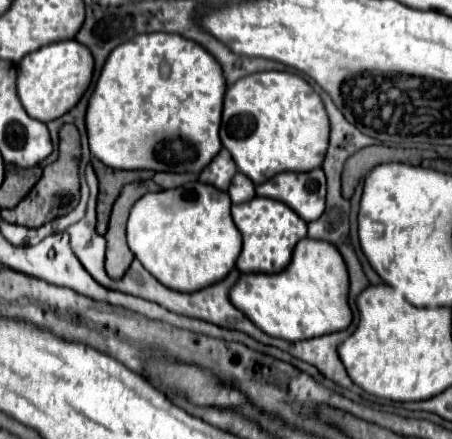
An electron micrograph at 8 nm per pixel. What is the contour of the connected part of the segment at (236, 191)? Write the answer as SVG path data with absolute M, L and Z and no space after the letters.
M236 173L232 183L230 183L230 189L228 189L228 195L232 199L232 203L244 203L244 201L250 201L256 193L254 193L254 183L242 175L242 173Z

